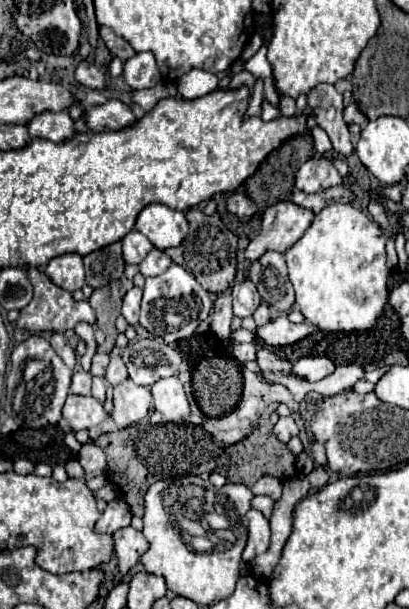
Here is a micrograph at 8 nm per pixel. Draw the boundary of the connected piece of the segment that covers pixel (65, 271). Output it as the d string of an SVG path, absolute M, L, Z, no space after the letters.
M62 254L52 258L44 274L60 288L74 292L84 286L84 266L82 266L82 256L80 254Z

